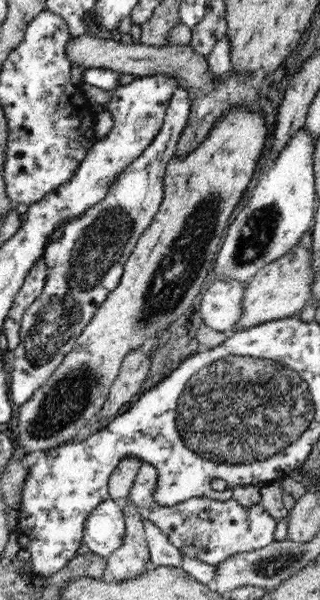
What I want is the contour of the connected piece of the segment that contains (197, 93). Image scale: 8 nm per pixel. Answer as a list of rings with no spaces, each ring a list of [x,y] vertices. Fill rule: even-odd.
[[[86,34],[78,36],[78,38],[70,38],[70,40],[66,42],[66,46],[64,46],[64,53],[66,53],[68,61],[70,61],[70,66],[80,66],[83,70],[87,68],[103,68],[117,73],[132,74],[134,77],[152,76],[154,74],[169,74],[170,76],[175,76],[179,82],[179,86],[191,94],[192,101],[190,118],[187,126],[184,127],[182,136],[180,136],[175,152],[175,156],[179,156],[179,158],[190,154],[190,152],[200,147],[200,144],[203,144],[206,138],[212,134],[211,130],[214,128],[214,125],[218,123],[223,117],[223,114],[226,114],[230,109],[234,107],[246,107],[246,109],[250,109],[250,111],[256,111],[258,109],[258,90],[256,90],[256,87],[252,86],[252,77],[250,77],[250,75],[234,75],[232,70],[230,70],[221,77],[214,79],[214,77],[210,75],[210,71],[206,69],[206,66],[209,65],[208,58],[204,58],[198,55],[197,52],[194,52],[191,44],[172,47],[155,47],[142,43],[137,45],[124,45],[119,43],[117,38],[93,38],[92,35]]]

